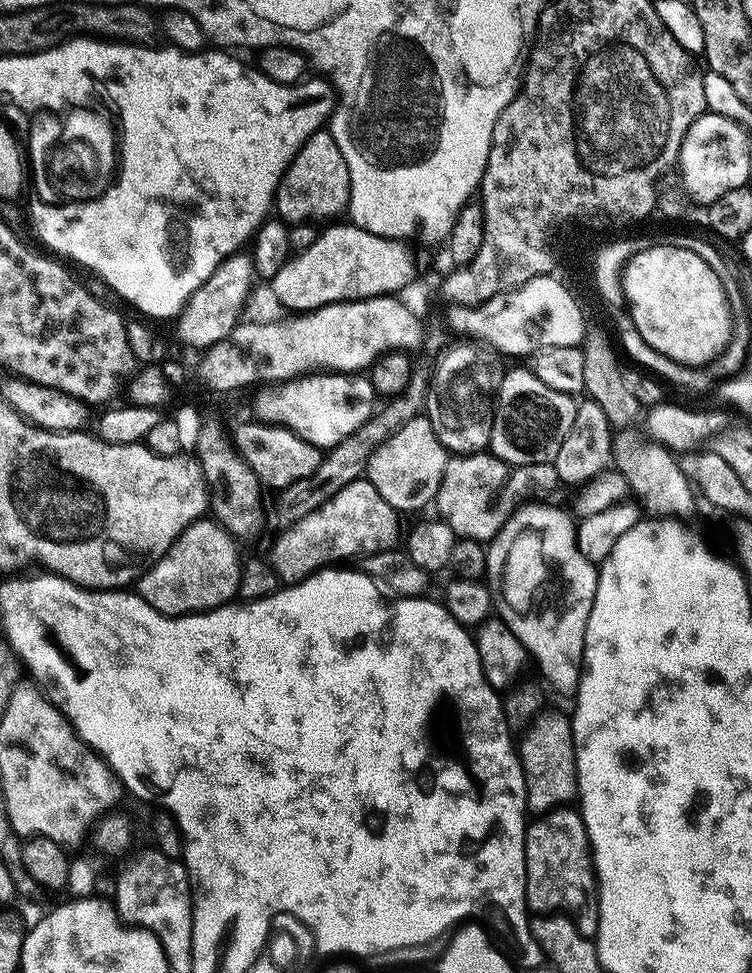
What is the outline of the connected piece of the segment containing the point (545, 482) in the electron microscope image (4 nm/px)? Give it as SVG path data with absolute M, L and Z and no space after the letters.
M491 451L471 452L469 456L453 455L442 474L434 501L439 519L445 520L458 538L491 541L521 502L531 498L540 502L558 488L560 479L551 462L546 464L507 464Z

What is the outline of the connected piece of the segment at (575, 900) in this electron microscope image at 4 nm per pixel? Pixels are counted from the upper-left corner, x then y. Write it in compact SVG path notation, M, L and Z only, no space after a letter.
M557 806L551 812L546 812L535 817L536 821L529 823L526 827L526 838L524 845L526 846L526 902L528 903L528 911L532 914L559 914L567 916L574 922L574 926L578 930L578 934L589 938L595 937L596 927L598 926L598 914L596 913L596 873L592 866L592 849L588 847L588 835L586 834L586 826L583 818L580 817L579 811L572 806Z

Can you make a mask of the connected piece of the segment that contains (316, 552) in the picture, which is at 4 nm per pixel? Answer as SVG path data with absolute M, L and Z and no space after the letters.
M367 478L355 480L342 486L342 490L338 490L326 503L310 510L304 518L298 518L298 522L294 522L289 528L283 529L279 533L280 537L272 544L272 556L270 555L272 569L276 571L277 577L285 585L297 584L300 580L306 579L313 572L325 566L348 561L346 559L350 556L367 558L376 552L395 549L399 545L396 543L399 540L401 543L402 540L400 518L402 518L401 513L392 508L386 502L386 498L382 498L382 494L378 494L378 490L374 490L374 486Z

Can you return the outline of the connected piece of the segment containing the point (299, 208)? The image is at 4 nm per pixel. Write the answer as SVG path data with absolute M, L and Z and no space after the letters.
M318 130L310 138L306 138L276 188L275 215L292 226L304 224L307 220L332 222L343 217L347 213L348 199L352 193L348 165L342 158L340 147L331 131Z

